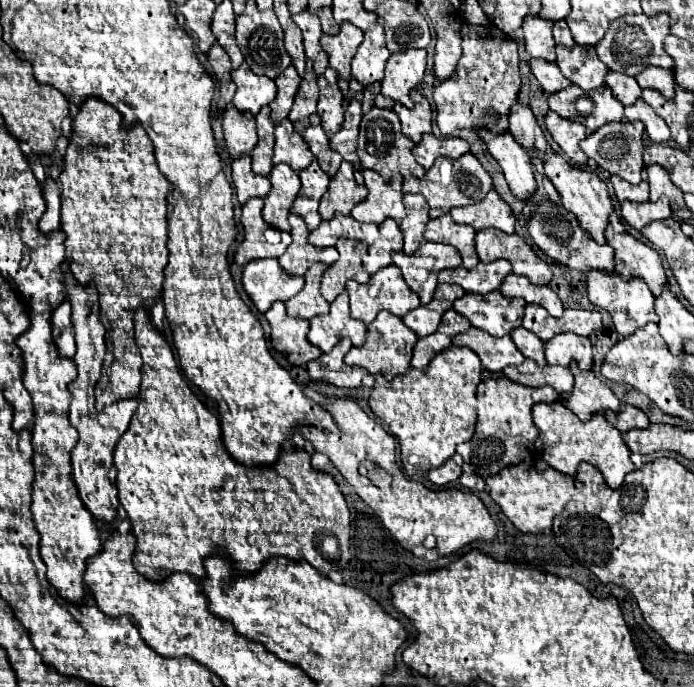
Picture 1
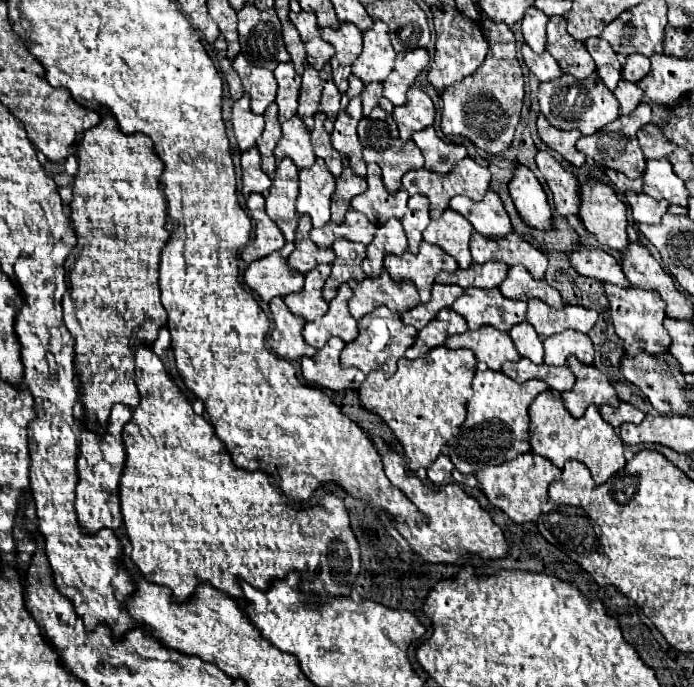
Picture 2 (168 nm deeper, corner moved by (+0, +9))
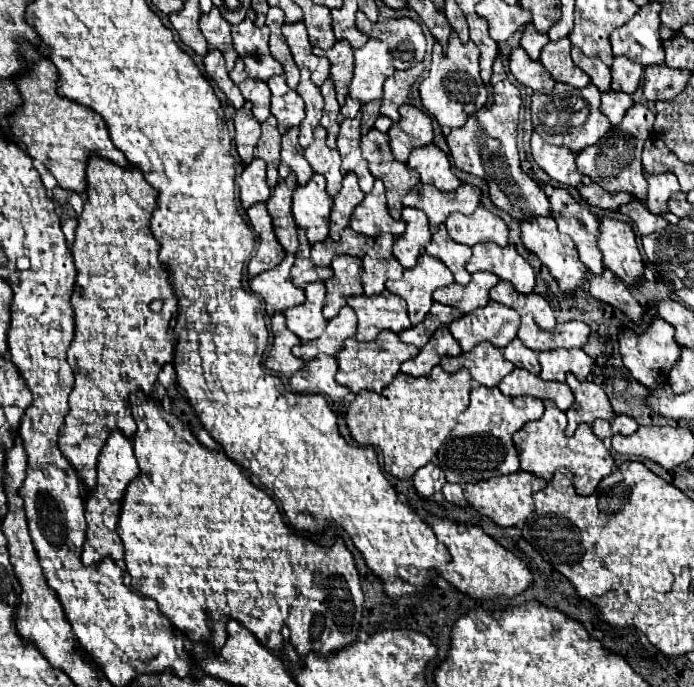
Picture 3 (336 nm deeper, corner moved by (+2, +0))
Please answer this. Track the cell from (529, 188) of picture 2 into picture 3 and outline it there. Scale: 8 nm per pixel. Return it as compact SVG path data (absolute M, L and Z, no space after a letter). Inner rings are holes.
M539 217L539 221L523 221L523 225L521 225L521 241L551 271L551 275L555 277L563 297L575 297L577 289L583 287L587 267L579 261L579 255L577 255L577 249L575 249L575 243L571 241L571 237L559 233L557 221L551 219L551 217Z

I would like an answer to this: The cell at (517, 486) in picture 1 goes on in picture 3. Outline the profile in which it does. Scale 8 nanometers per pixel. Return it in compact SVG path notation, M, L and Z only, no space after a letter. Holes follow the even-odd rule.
M517 471L511 475L503 475L503 477L499 475L499 477L479 481L475 485L465 485L463 493L465 493L465 499L469 501L469 505L473 509L477 509L481 515L489 517L493 523L497 523L501 527L513 527L527 519L527 513L531 511L531 495L535 491L543 489L543 485L547 485L543 479L531 477L531 473Z

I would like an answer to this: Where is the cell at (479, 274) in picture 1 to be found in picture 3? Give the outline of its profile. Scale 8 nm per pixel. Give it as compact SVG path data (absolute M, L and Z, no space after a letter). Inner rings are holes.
M477 271L471 275L469 285L447 285L443 289L435 291L435 301L443 305L451 305L459 309L463 315L473 313L475 309L481 309L489 303L489 291L497 285L497 277L487 271Z

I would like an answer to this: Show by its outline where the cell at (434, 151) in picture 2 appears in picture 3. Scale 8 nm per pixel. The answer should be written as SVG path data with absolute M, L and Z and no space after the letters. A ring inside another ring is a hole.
M433 143L425 145L425 149L415 149L415 153L411 153L407 161L407 167L419 173L421 183L435 185L437 189L443 189L443 191L451 191L461 183L453 175L447 155Z

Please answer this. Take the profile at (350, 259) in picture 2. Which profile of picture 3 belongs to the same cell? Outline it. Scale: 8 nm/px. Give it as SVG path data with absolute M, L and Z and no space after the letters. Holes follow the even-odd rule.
M335 257L335 261L331 263L333 269L333 277L325 281L327 287L327 295L325 295L325 307L323 307L323 315L325 319L333 319L341 307L345 307L347 297L351 295L363 295L363 287L361 287L361 259L357 257Z

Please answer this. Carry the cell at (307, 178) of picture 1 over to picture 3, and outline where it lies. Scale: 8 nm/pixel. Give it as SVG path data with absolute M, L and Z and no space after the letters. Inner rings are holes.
M313 175L307 185L299 185L293 197L293 217L297 227L307 229L309 243L319 243L327 239L329 233L329 213L333 199L325 191L323 175Z

